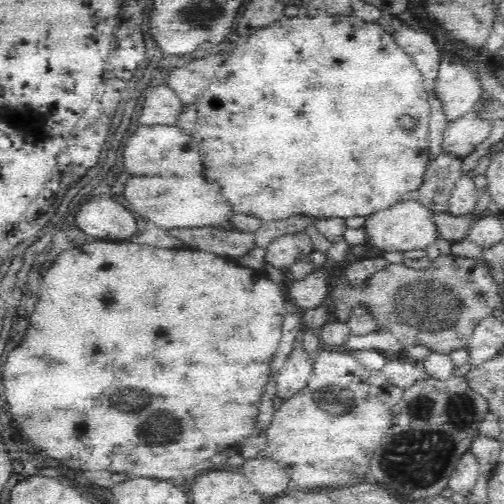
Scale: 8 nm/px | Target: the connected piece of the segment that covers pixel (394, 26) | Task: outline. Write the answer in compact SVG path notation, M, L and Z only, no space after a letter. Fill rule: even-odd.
M384 11L377 22L398 42L400 48L412 57L414 65L422 73L426 84L436 80L442 52L430 34L417 31L403 20L400 21L394 15Z

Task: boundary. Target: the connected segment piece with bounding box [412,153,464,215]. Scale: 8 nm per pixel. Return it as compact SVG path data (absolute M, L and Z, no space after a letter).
M440 153L431 160L424 182L412 196L433 215L448 213L452 189L463 174L461 158Z

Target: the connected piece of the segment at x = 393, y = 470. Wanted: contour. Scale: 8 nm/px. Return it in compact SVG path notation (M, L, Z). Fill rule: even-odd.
M426 374L426 378L410 384L410 388L404 389L400 402L392 408L393 425L382 441L379 449L382 452L380 454L374 452L374 458L370 464L372 478L400 502L404 502L408 498L427 502L437 497L445 489L448 489L450 477L456 471L460 458L469 452L472 442L479 435L478 424L482 422L488 412L488 399L470 388L469 380L466 380L465 376L452 374L446 380L438 380ZM380 474L386 474L384 480L390 480L388 486L382 484Z

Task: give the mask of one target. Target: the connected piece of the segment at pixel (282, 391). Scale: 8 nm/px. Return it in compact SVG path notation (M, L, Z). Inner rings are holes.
M304 348L293 349L276 374L276 396L286 399L300 392L312 374L313 364L314 357Z

